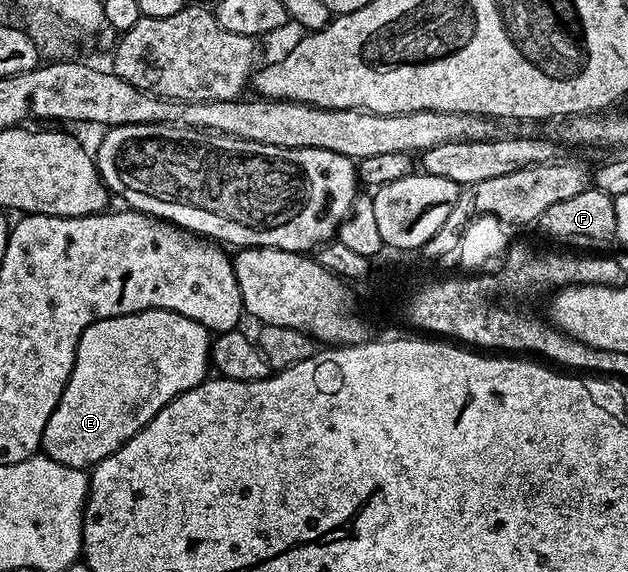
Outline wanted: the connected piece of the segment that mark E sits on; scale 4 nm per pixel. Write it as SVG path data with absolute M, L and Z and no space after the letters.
M152 307L149 311L139 311L133 315L96 319L93 321L82 333L82 337L78 341L78 349L74 357L72 372L66 381L64 392L54 409L54 413L50 413L50 421L46 421L44 442L42 444L43 454L67 467L79 467L81 469L91 469L106 457L110 457L123 443L130 441L130 437L134 437L139 433L168 402L172 399L177 399L182 393L186 393L204 382L210 371L212 341L213 336L210 334L208 328L202 326L198 321L194 321L177 311L167 311L166 309L158 309L157 307Z

